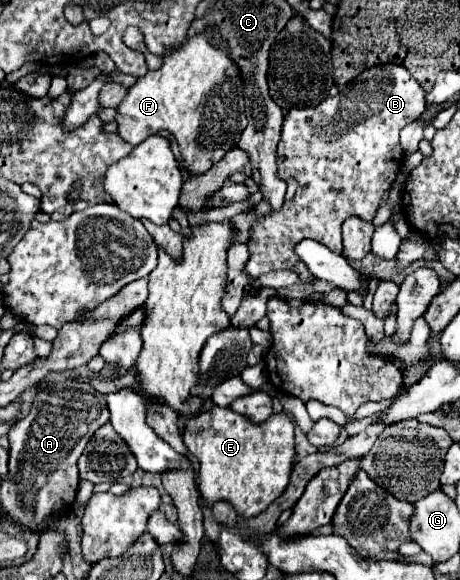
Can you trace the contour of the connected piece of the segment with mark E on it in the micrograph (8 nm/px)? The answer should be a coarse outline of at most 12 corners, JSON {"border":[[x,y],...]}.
{"border":[[213,406],[187,422],[207,508],[253,518],[291,476],[295,424]]}

